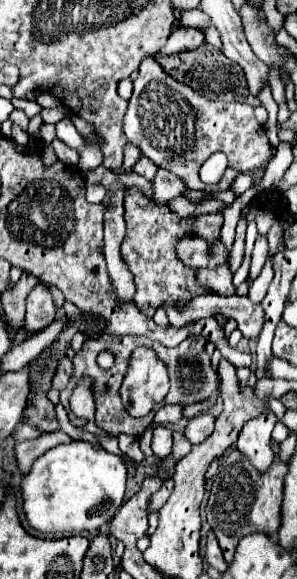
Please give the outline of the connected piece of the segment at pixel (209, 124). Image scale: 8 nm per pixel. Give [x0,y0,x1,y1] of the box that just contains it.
[123,57,271,191]

